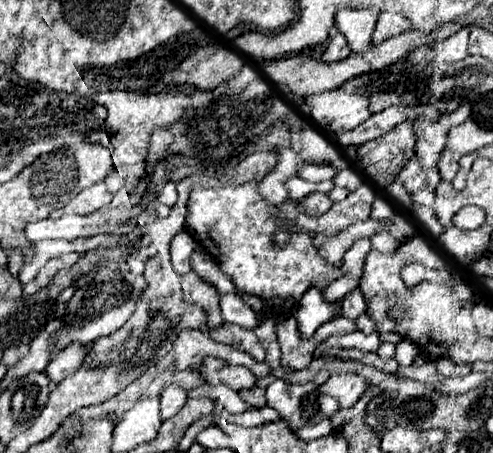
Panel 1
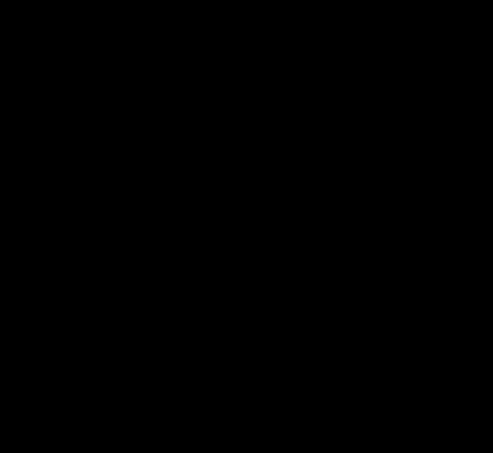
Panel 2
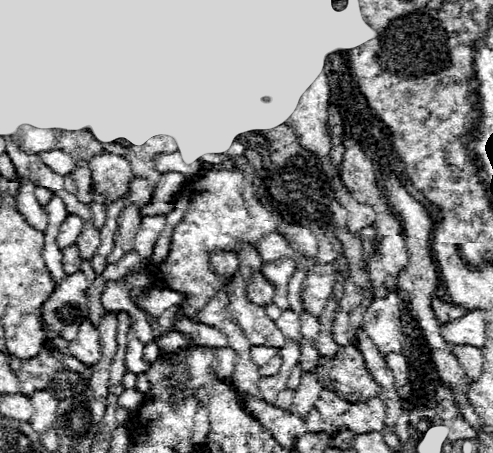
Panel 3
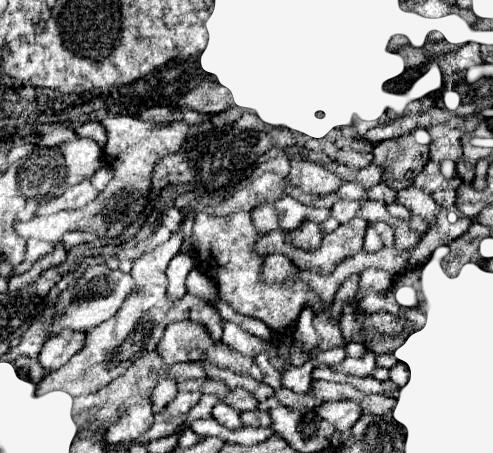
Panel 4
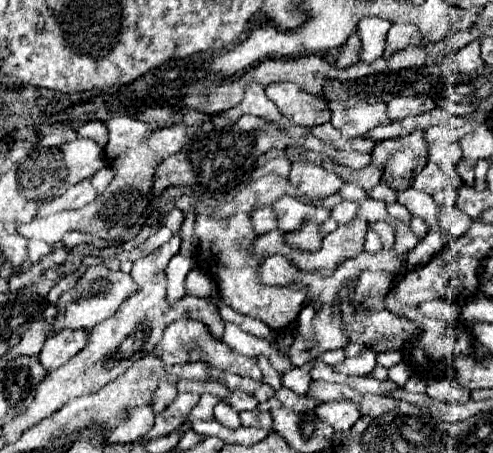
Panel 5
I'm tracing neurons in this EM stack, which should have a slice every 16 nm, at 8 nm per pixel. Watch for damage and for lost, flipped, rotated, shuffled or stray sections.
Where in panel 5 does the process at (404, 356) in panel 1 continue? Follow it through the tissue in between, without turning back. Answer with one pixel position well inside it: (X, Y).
(399, 374)

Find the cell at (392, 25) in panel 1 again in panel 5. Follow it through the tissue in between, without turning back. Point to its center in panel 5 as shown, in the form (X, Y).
(401, 36)

